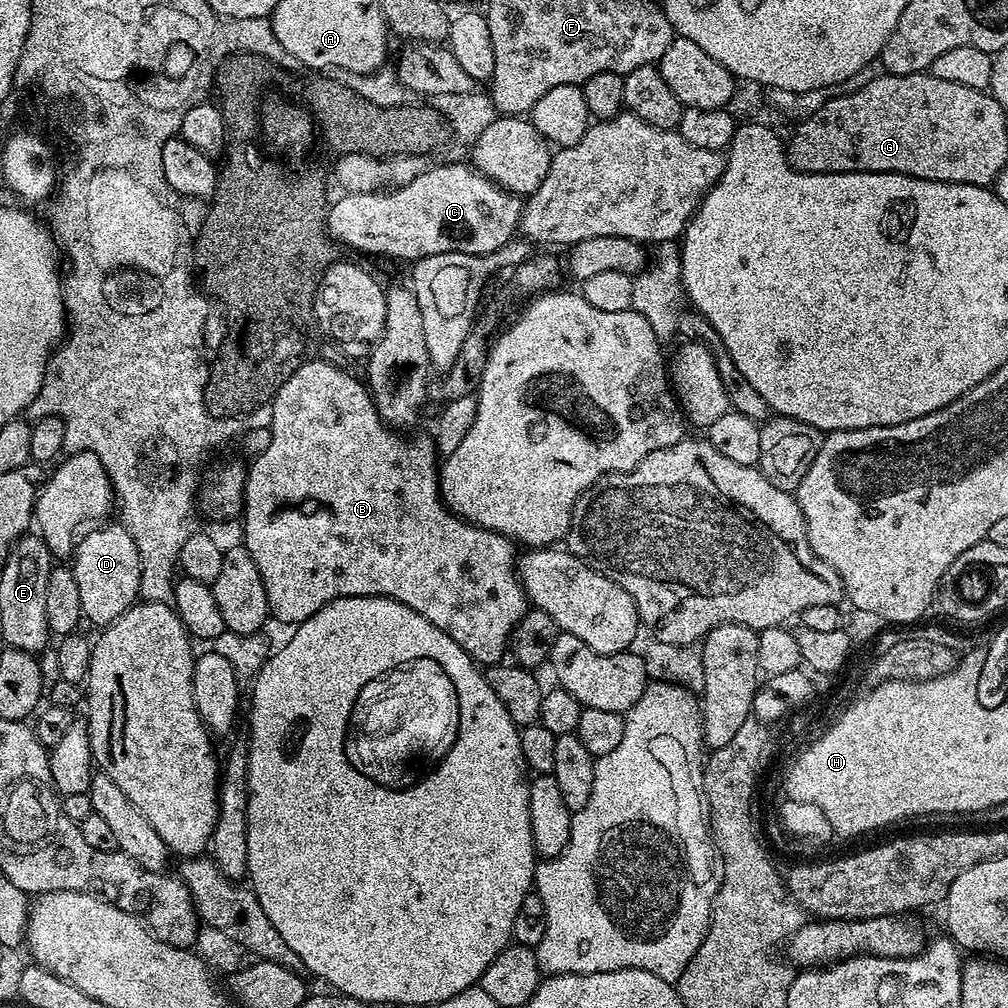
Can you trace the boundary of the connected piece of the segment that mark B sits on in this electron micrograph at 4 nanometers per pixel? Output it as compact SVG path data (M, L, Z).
M322 359L306 361L304 365L294 370L288 381L282 383L276 396L270 401L270 409L272 408L270 446L254 456L251 461L253 464L247 465L248 477L244 487L242 513L242 521L244 520L242 547L248 551L250 558L254 558L254 566L258 566L258 574L262 574L262 586L266 586L271 619L281 620L282 623L288 624L287 626L295 626L310 618L318 610L322 610L322 606L326 606L332 600L347 596L385 596L410 606L410 610L422 614L426 622L450 634L450 638L454 638L454 642L458 642L462 650L469 652L477 664L491 666L501 663L505 659L504 651L506 653L509 651L516 625L526 613L526 597L518 575L517 545L501 532L479 528L478 525L469 524L467 520L457 516L442 499L435 443L424 436L403 440L400 437L403 435L389 428L384 419L376 413L376 404L372 401L372 393L369 392L367 383L361 377L359 380L358 377L343 372L338 365Z

